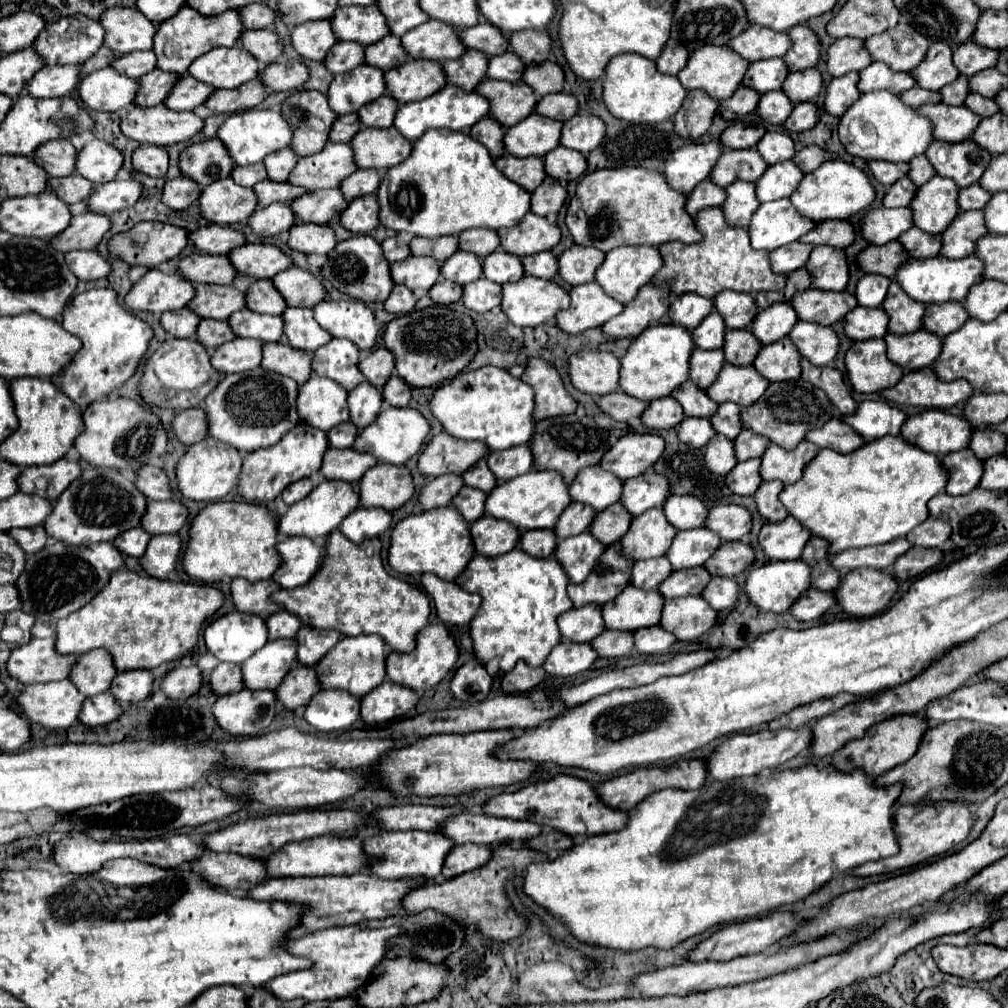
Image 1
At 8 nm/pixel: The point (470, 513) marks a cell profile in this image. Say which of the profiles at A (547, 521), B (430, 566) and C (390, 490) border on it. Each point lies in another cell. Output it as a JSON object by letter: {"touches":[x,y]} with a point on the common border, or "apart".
{"A":{"touches":[483,502]},"B":{"touches":[460,513]},"C":"apart"}

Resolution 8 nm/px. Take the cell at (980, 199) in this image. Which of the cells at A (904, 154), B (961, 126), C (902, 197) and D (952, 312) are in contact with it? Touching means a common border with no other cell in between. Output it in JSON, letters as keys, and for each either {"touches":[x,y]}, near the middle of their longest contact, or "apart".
{"A":"apart","B":"apart","C":"apart","D":"apart"}

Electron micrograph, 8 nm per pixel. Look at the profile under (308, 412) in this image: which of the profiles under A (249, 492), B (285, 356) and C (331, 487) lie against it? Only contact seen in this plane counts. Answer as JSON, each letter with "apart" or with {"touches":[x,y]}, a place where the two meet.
{"A":{"touches":[314,426]},"B":{"touches":[307,380]},"C":"apart"}

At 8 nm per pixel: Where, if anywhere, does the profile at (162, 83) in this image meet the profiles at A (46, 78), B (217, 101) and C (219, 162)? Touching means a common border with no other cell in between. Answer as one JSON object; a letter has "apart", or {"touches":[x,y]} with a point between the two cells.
{"A":"apart","B":"apart","C":"apart"}

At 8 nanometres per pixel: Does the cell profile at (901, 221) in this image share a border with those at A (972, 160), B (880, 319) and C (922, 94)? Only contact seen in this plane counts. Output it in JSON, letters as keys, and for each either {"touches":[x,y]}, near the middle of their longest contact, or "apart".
{"A":"apart","B":"apart","C":"apart"}

